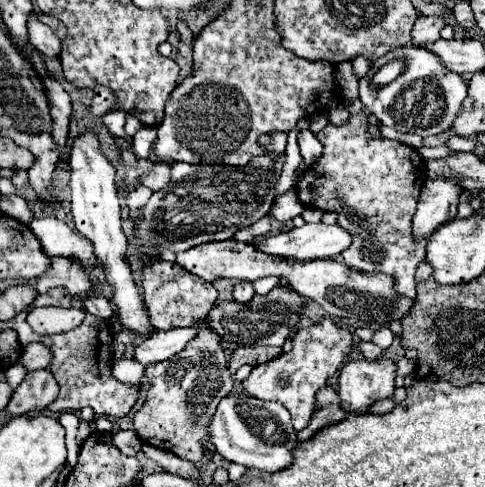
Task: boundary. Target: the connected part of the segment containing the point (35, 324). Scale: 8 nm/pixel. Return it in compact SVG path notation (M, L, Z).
M94 283L86 295L74 297L72 307L34 307L28 313L28 325L38 335L66 333L84 321L84 303L92 295L102 295L102 283Z

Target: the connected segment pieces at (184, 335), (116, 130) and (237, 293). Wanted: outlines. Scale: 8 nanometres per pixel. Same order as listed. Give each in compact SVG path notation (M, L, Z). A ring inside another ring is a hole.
M172 329L172 331L158 331L158 335L148 337L140 345L134 345L132 357L142 365L152 365L170 359L178 351L184 349L184 345L196 335L196 329Z
M120 109L120 111L108 111L108 113L104 113L104 115L100 117L100 121L102 121L102 125L104 125L112 135L124 137L128 143L132 143L132 137L126 137L126 133L124 133L124 117L126 117L126 113L122 113L122 109Z
M236 283L232 295L234 295L234 301L236 301L236 303L248 303L248 301L254 297L252 283Z

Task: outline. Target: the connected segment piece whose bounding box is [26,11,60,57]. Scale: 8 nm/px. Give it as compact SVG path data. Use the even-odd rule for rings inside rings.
M32 11L28 15L28 41L38 49L42 51L44 55L48 57L56 57L60 55L60 41L58 37L52 33L52 29L48 25L44 25L40 19L38 19L38 13Z

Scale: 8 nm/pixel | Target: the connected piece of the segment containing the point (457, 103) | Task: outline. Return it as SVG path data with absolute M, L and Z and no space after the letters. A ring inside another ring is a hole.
M414 43L388 51L384 57L380 57L376 63L372 63L368 75L360 79L360 101L364 103L366 111L370 111L386 127L394 127L402 133L418 133L420 137L438 135L442 131L448 131L452 127L454 119L458 117L466 95L468 95L468 87L466 87L464 79L458 73L448 71L436 53L432 53L424 47L418 47ZM396 57L406 61L404 73L400 77L396 77L392 83L384 85L384 87L376 87L376 95L374 95L374 85L372 85L374 73Z

